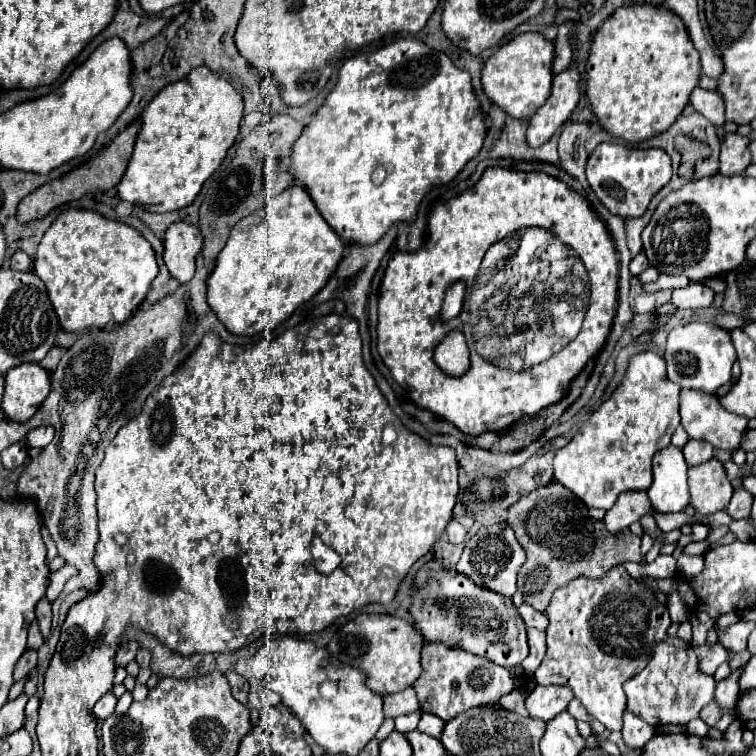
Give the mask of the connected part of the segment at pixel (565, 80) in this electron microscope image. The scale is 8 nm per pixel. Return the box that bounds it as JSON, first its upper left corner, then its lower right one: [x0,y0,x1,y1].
[526,65,582,147]

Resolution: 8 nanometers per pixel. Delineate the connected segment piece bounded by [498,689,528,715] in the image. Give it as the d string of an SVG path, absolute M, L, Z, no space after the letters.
M512 691L512 693L508 693L508 695L504 695L500 701L498 701L498 705L502 707L502 709L506 709L506 711L514 711L514 713L518 713L518 715L528 715L526 713L526 709L524 709L524 695L520 693L520 691Z

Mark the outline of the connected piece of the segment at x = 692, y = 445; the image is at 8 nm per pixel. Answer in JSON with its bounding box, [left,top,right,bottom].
[684,439,714,467]

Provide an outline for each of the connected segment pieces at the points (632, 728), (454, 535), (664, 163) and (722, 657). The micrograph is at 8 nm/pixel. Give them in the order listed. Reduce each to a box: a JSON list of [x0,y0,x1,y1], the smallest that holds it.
[[622,711,654,749],[446,519,466,543],[586,143,672,219],[696,645,728,675]]

